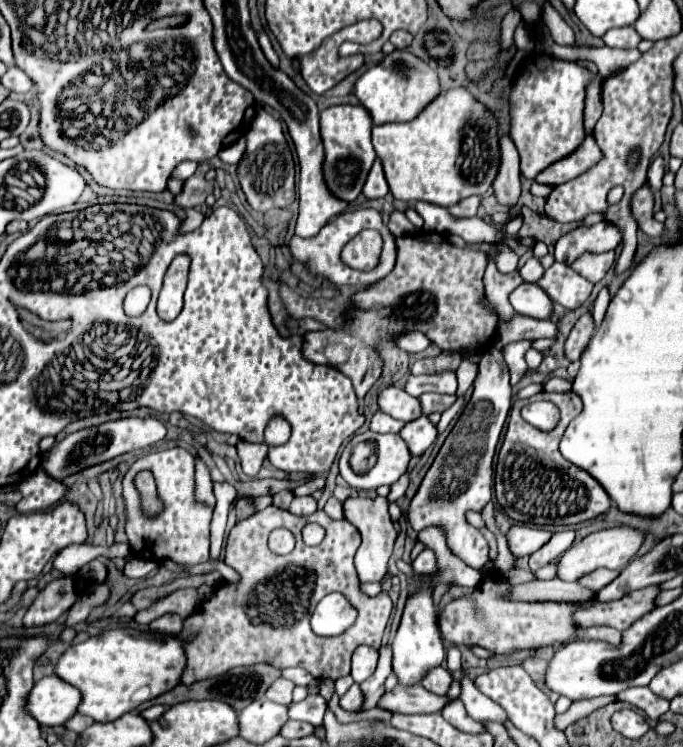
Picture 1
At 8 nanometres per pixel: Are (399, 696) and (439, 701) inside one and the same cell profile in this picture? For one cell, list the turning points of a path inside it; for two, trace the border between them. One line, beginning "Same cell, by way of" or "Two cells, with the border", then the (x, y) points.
Same cell, by way of (419, 699)

